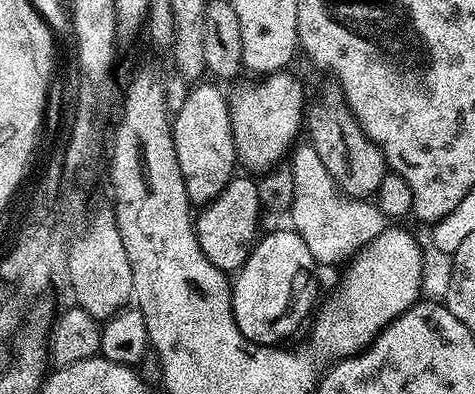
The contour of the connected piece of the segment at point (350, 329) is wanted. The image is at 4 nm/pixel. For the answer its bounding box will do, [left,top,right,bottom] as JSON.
[311,226,423,361]

